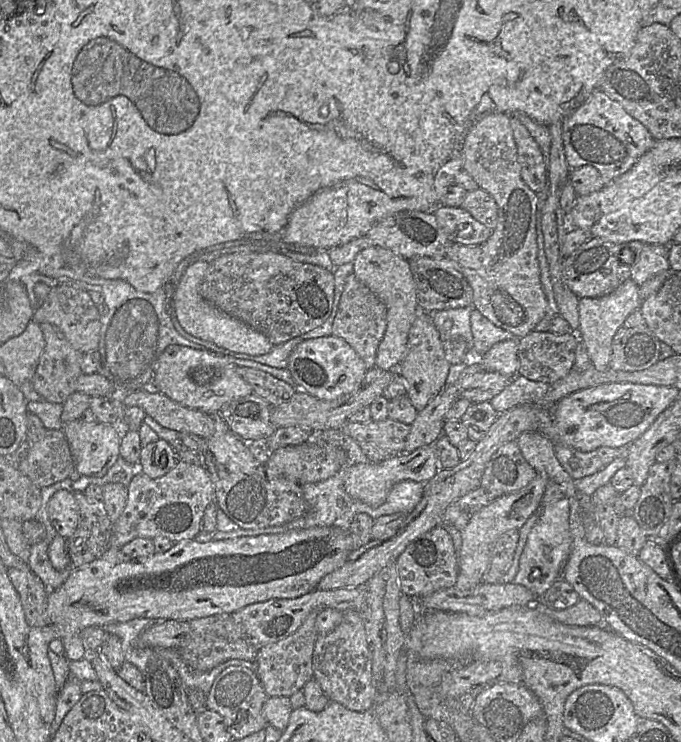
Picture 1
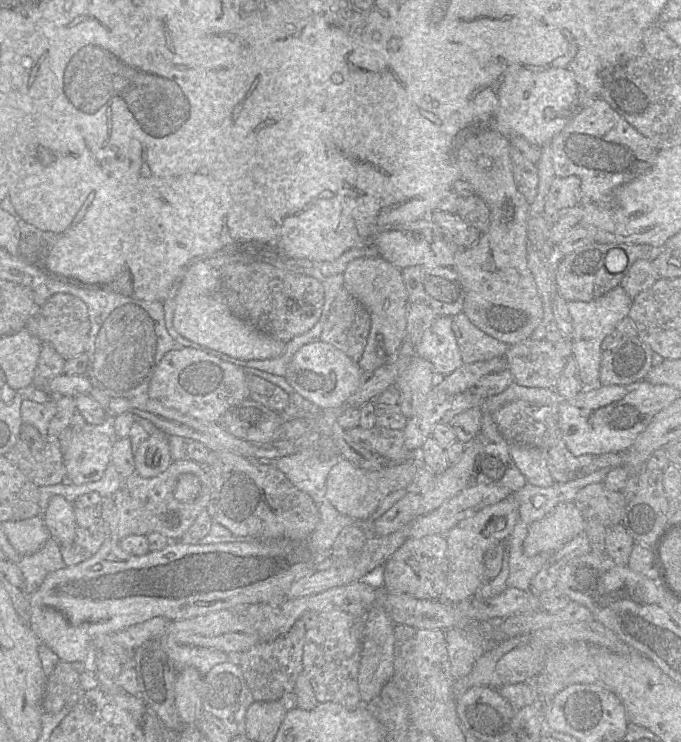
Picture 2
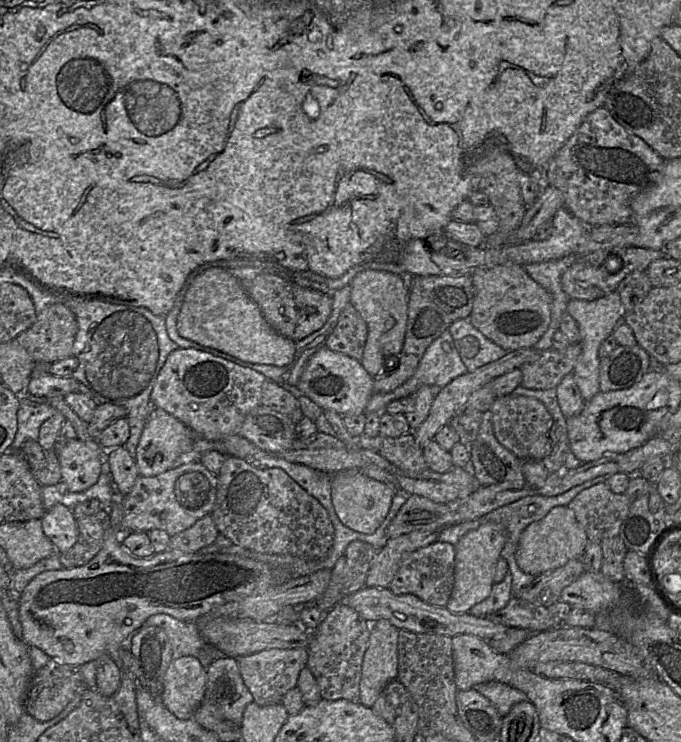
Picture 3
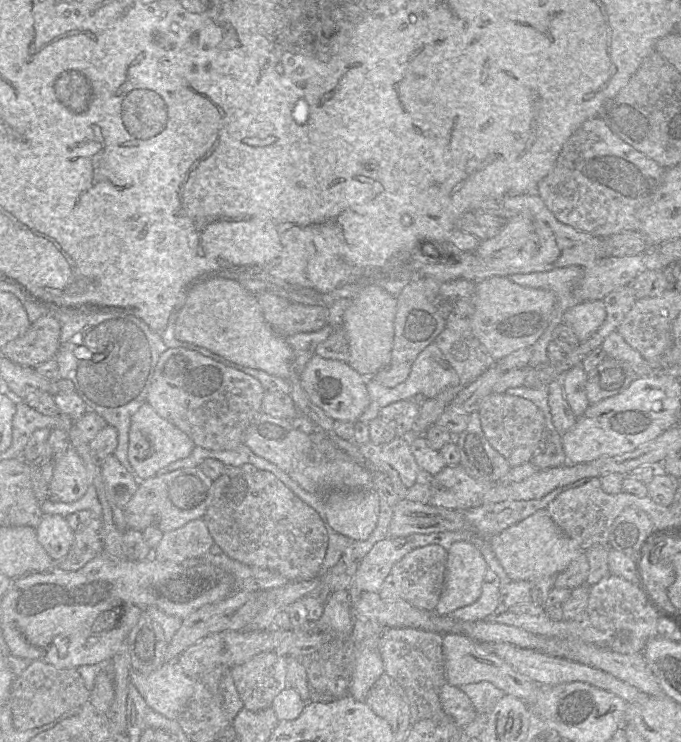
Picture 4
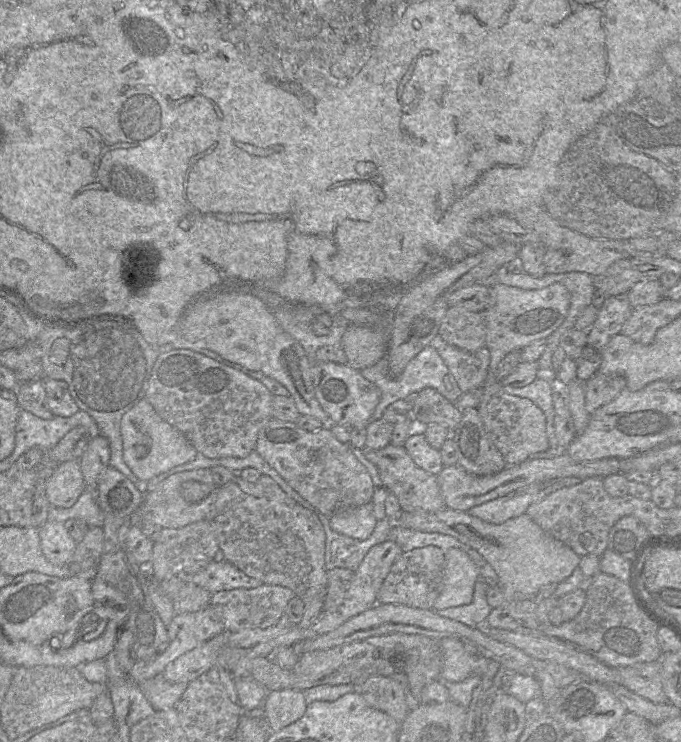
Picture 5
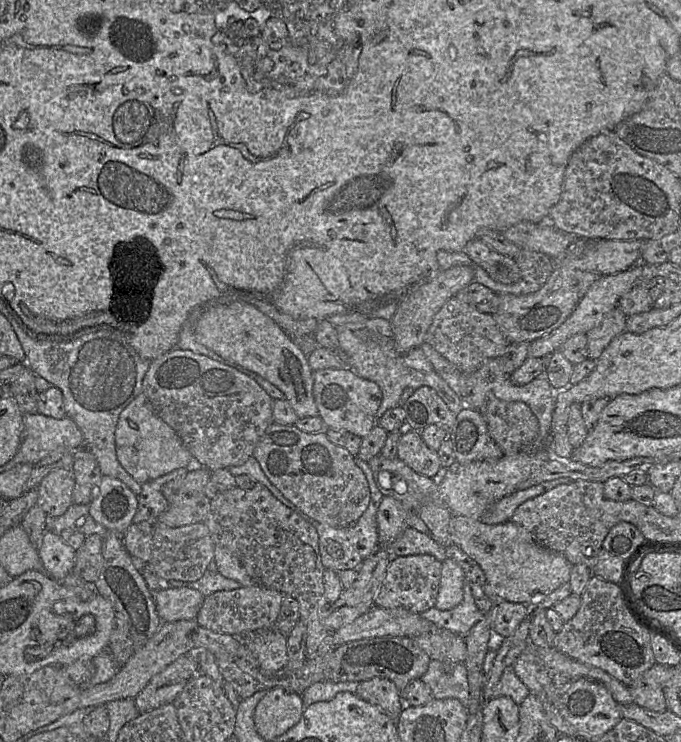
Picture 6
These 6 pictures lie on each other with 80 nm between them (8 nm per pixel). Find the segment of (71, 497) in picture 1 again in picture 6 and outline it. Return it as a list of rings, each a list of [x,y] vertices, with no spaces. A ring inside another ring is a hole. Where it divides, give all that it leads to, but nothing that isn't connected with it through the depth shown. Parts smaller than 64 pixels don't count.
[[[48,529],[44,532],[42,543],[38,548],[45,572],[56,581],[62,581],[72,572],[75,552],[60,534]]]

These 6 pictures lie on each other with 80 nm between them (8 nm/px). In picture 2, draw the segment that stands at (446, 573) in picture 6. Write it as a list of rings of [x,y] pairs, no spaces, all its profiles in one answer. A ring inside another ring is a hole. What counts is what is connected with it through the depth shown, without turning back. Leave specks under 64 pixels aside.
[[[513,495],[483,508],[473,516],[462,520],[447,535],[448,583],[440,599],[459,604],[474,596],[484,583],[484,558],[486,553],[503,541],[508,541],[519,519],[518,504]]]

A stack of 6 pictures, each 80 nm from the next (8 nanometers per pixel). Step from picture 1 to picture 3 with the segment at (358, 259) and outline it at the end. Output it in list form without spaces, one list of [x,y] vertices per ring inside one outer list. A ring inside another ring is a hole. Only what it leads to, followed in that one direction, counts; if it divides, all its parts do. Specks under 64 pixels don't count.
[[[367,269],[357,273],[349,284],[350,303],[367,324],[367,340],[360,364],[371,377],[391,373],[398,366],[408,317],[408,288],[402,275]]]

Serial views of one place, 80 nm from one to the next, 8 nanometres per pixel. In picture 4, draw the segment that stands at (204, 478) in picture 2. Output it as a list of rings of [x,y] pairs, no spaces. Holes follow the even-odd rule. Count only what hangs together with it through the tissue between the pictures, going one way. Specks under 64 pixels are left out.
[[[200,466],[195,468],[180,468],[160,476],[153,476],[142,480],[140,483],[137,483],[137,491],[124,508],[127,527],[138,531],[143,531],[149,526],[156,526],[163,533],[165,533],[178,529],[192,520],[203,518],[212,501],[212,485],[214,481],[215,480],[212,480],[205,474]],[[184,474],[198,476],[206,483],[207,488],[210,488],[210,493],[207,495],[206,499],[191,509],[180,509],[176,507],[169,497],[169,489],[171,484],[176,478]]]

